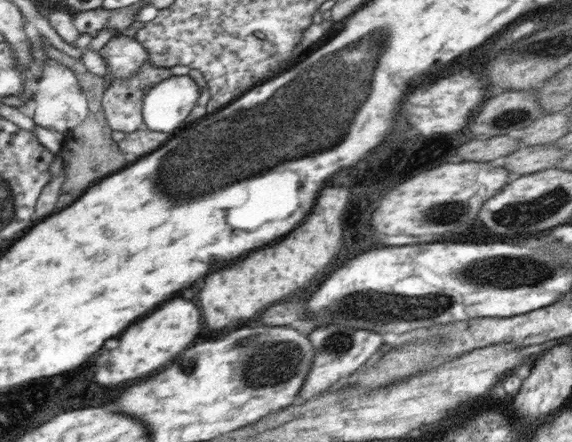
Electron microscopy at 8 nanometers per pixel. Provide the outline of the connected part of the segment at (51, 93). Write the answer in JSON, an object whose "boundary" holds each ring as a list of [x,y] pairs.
{"boundary":[[[48,58],[44,68],[44,77],[35,82],[35,94],[32,98],[35,102],[35,109],[31,119],[35,125],[68,135],[76,130],[89,115],[86,96],[74,74],[70,70],[64,70],[56,60]]]}

